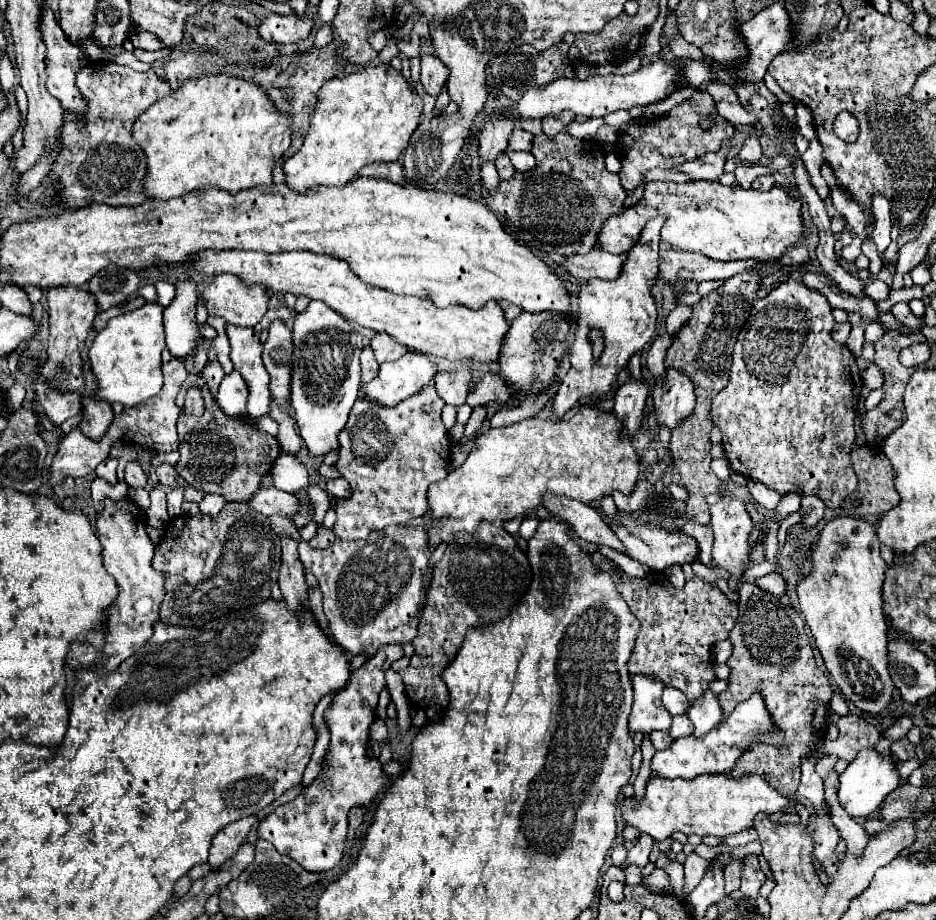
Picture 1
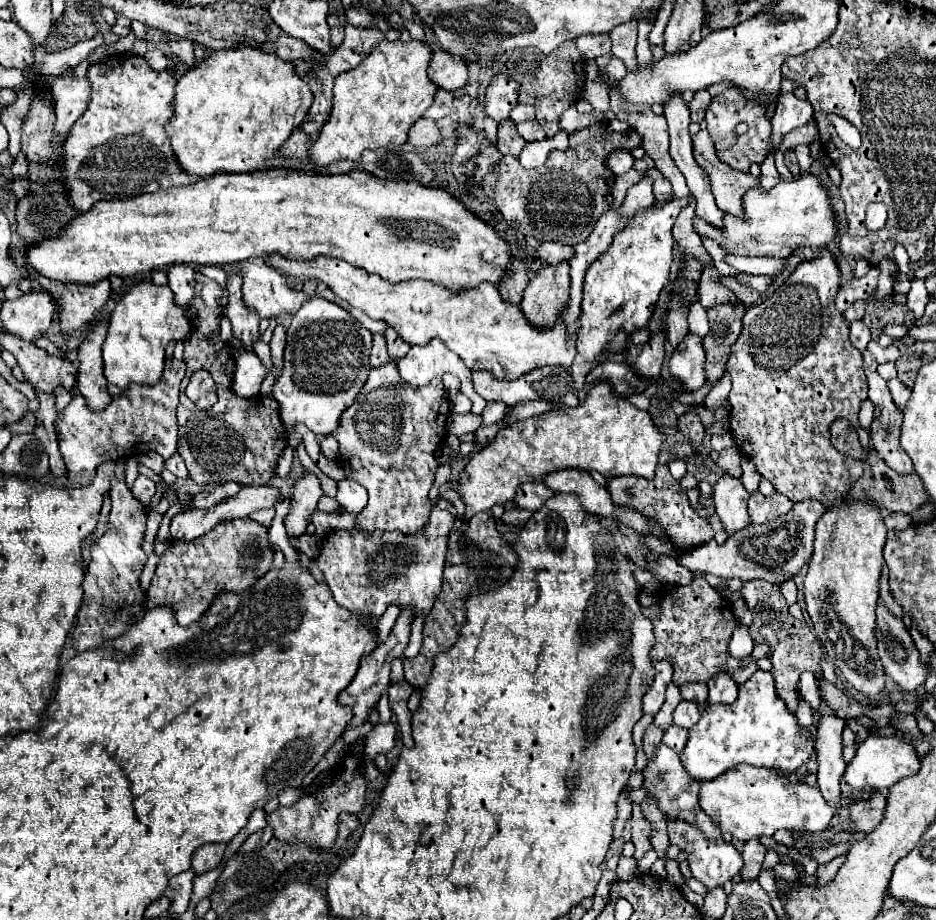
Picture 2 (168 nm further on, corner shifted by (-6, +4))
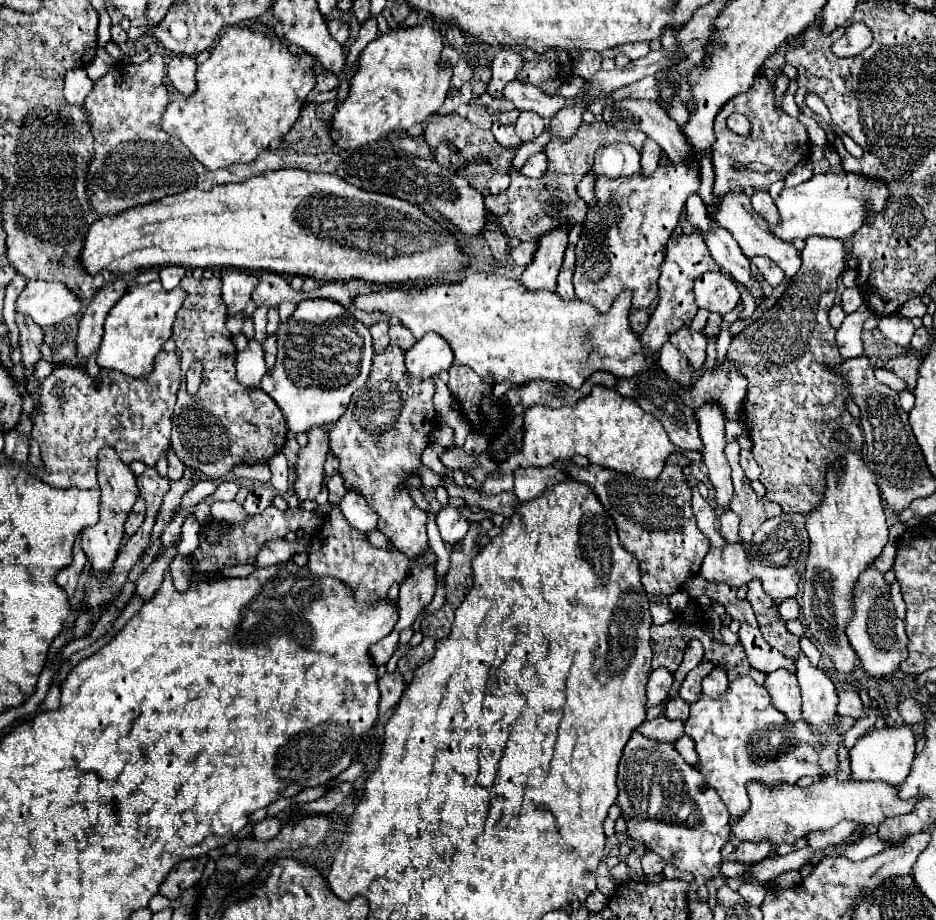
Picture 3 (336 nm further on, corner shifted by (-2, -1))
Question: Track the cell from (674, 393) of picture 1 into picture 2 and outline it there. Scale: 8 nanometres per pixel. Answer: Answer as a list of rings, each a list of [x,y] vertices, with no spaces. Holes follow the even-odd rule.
[[[687,334],[681,346],[673,352],[669,360],[669,372],[671,378],[685,390],[693,392],[699,390],[705,384],[705,372],[703,372],[705,352],[701,348],[701,338]]]

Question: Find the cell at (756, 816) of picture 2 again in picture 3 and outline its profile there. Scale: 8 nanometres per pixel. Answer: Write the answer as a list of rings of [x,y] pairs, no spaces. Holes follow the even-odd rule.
[[[825,777],[815,781],[809,787],[797,785],[781,785],[777,789],[769,789],[761,783],[749,783],[749,797],[751,809],[735,821],[731,821],[731,833],[737,835],[741,841],[771,841],[773,845],[793,845],[797,839],[805,837],[811,831],[831,829],[839,821],[847,819],[859,825],[879,825],[887,817],[905,815],[913,809],[917,799],[899,799],[897,787],[881,781],[855,781],[845,779],[839,781],[837,777]]]

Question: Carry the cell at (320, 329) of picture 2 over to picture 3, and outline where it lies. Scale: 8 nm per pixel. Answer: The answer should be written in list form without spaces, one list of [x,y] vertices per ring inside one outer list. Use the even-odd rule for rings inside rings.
[[[331,299],[301,301],[295,313],[279,325],[277,347],[275,367],[261,379],[261,389],[275,399],[293,433],[335,423],[371,371],[373,343],[369,329]]]

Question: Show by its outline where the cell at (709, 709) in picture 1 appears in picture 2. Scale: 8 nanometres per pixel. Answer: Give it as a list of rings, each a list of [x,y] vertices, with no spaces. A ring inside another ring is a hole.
[[[717,674],[709,682],[709,698],[707,704],[731,704],[737,698],[739,686],[729,674]]]

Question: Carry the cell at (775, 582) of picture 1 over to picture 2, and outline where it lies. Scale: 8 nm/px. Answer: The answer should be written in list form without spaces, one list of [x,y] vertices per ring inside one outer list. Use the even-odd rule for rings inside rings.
[[[793,578],[781,582],[781,584],[779,584],[779,590],[781,590],[781,594],[785,596],[785,600],[787,600],[789,604],[793,604],[793,602],[797,600],[797,586],[795,586]]]

